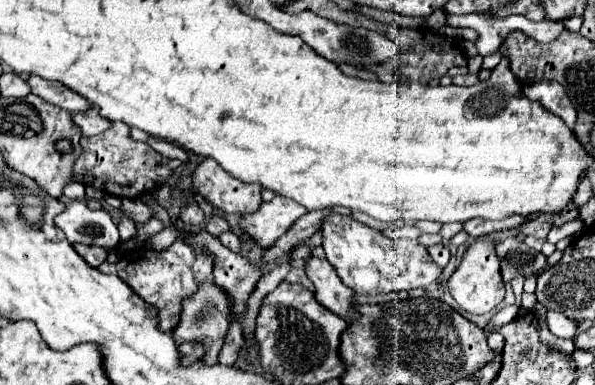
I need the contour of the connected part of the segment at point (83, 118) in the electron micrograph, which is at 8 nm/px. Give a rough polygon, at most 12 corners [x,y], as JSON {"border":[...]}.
{"border":[[96,107],[70,113],[84,135],[98,135],[110,127]]}

